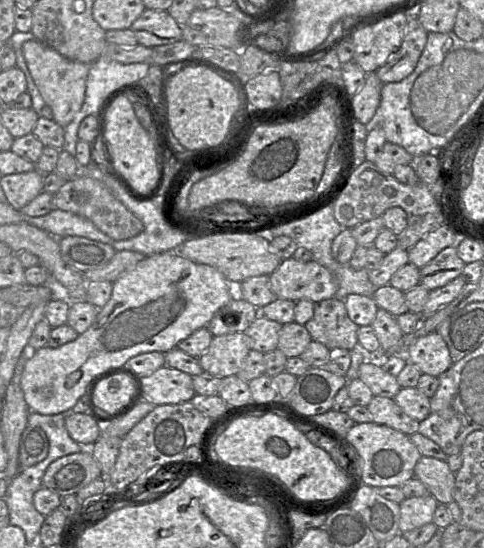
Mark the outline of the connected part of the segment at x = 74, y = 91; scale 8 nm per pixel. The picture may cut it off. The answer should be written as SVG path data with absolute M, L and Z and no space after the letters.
M37 39L25 41L22 53L41 97L53 112L53 120L66 127L83 105L90 64L70 60Z

